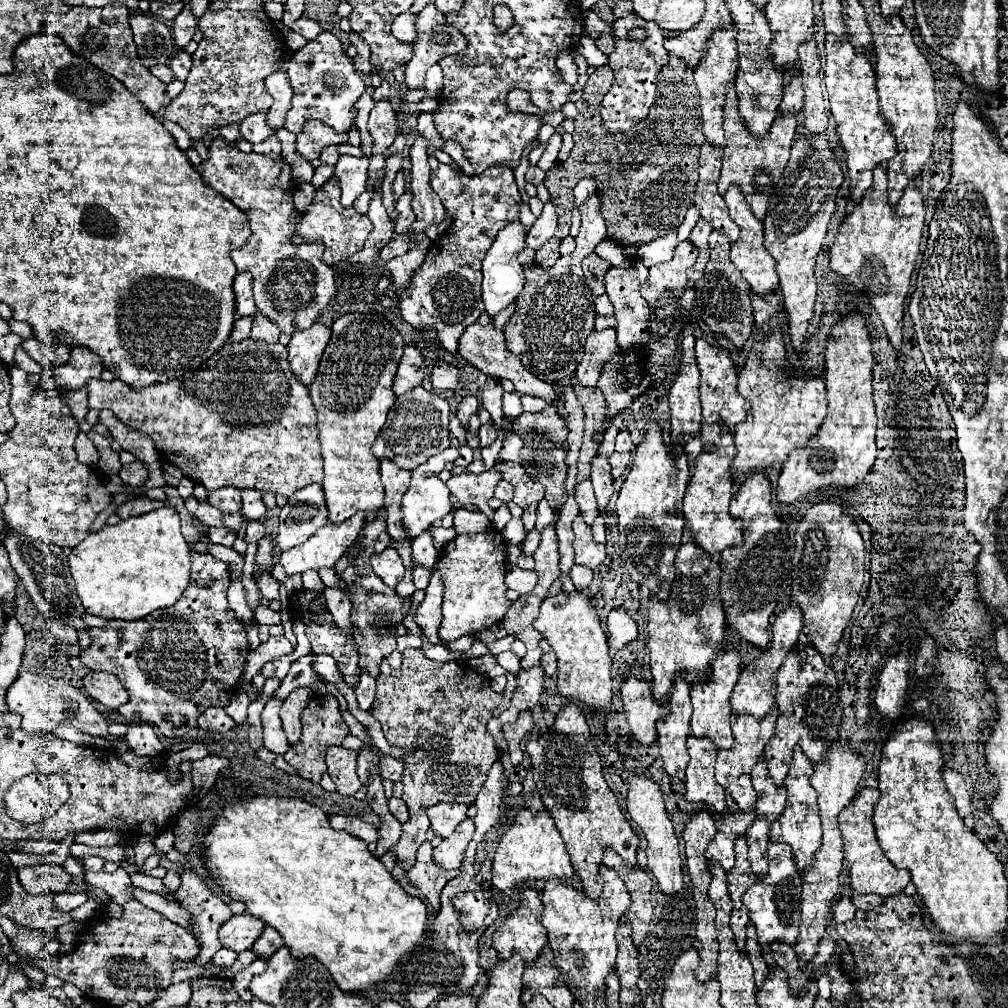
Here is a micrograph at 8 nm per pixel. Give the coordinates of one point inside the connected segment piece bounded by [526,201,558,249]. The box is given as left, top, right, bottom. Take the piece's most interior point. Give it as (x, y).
(543, 229)

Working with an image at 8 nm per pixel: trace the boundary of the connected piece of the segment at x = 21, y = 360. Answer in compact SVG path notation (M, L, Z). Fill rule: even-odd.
M22 347L16 349L16 365L26 373L42 373L42 365L38 365L28 353L24 353Z

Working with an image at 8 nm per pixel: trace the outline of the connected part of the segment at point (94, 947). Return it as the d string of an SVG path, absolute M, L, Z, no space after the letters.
M136 899L128 901L122 907L124 907L122 919L98 919L96 923L86 925L84 933L80 935L80 943L72 953L60 955L56 959L40 959L40 961L34 961L34 965L38 965L46 975L56 975L62 981L76 985L88 999L102 1001L112 1007L120 1007L126 1001L136 1001L140 1005L154 1001L170 985L170 979L174 973L172 963L176 959L188 961L198 955L200 951L198 941L192 937L192 933L188 933L188 929L168 921L164 915L144 907Z

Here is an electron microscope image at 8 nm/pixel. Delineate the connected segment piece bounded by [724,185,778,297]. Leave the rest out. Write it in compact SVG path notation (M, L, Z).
M730 185L726 195L726 205L730 209L730 217L740 225L740 237L732 243L732 249L730 249L730 259L732 263L736 265L736 269L742 273L742 277L750 283L750 289L764 297L768 295L770 291L774 291L778 287L778 275L776 275L776 261L772 259L772 255L766 251L764 247L764 225L760 219L756 219L752 215L752 209L748 205L748 201L744 199L744 195L740 193L740 187L738 185Z

